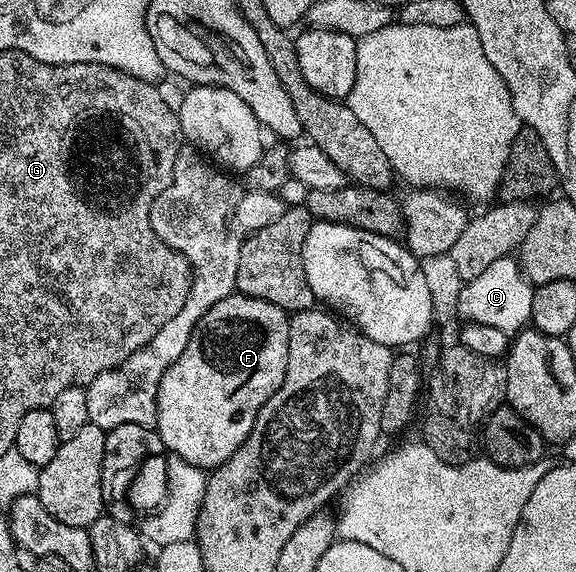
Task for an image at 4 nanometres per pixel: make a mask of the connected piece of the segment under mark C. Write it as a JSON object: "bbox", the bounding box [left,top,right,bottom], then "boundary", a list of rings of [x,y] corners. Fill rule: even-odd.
{"bbox":[459,257,535,332],"boundary":[[[514,257],[493,260],[493,264],[489,264],[481,276],[466,279],[462,285],[463,291],[459,294],[460,319],[499,326],[508,332],[518,332],[530,323],[535,287],[523,275],[523,269]]]}

